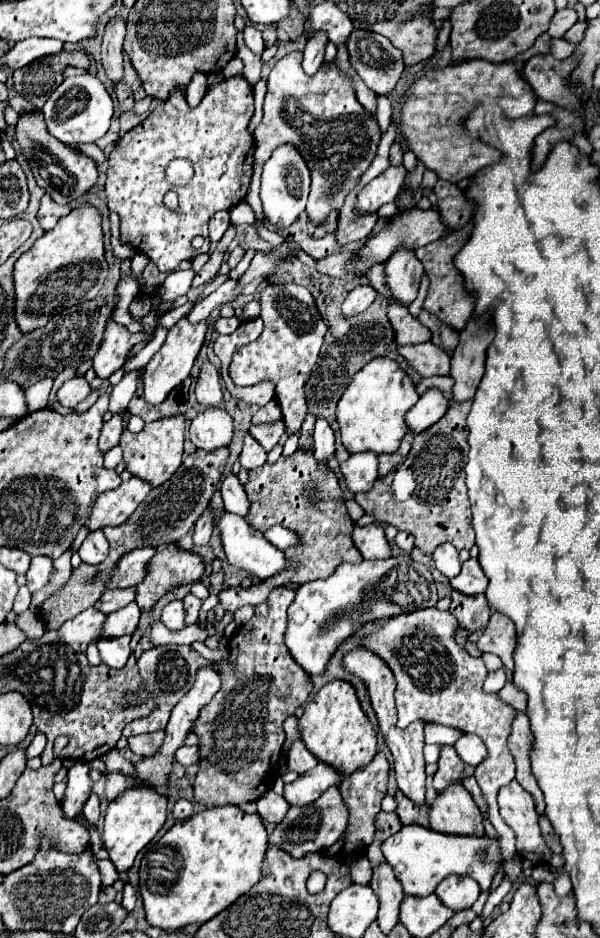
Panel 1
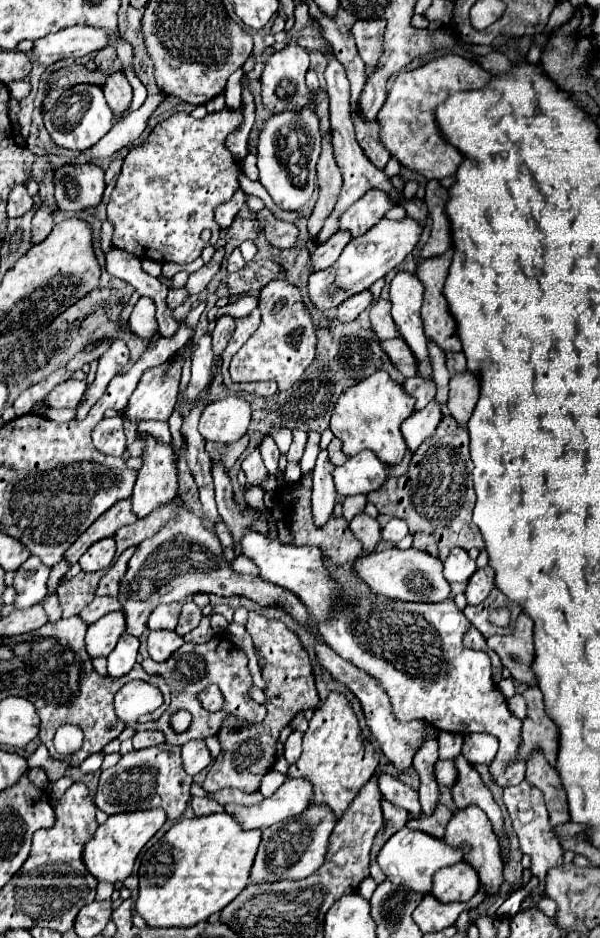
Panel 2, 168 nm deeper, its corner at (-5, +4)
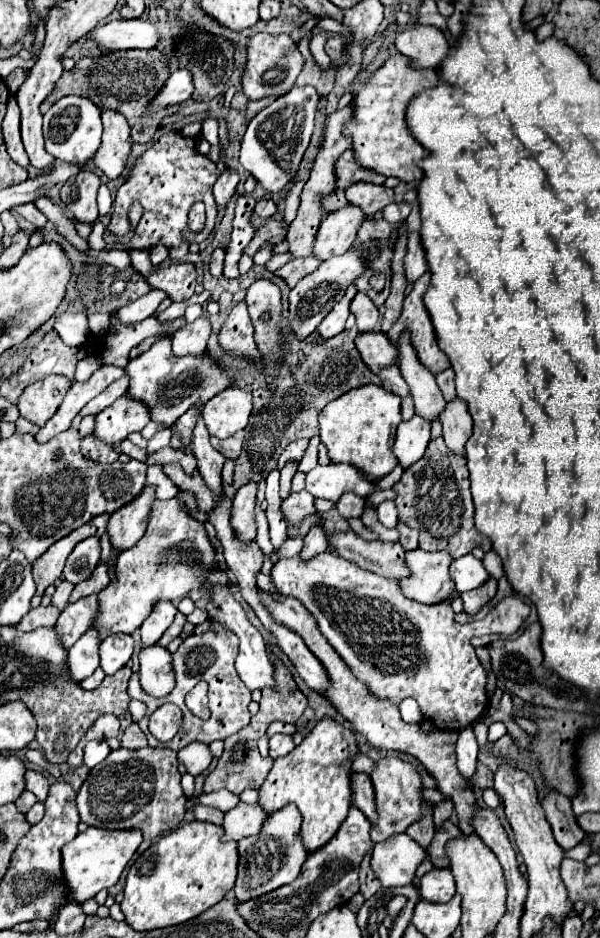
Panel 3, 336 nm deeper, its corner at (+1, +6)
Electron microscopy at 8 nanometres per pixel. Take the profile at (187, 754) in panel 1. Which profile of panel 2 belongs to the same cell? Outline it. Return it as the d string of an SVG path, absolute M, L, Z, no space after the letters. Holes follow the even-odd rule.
M189 741L183 745L183 765L189 775L197 775L209 763L211 763L211 755L205 741Z

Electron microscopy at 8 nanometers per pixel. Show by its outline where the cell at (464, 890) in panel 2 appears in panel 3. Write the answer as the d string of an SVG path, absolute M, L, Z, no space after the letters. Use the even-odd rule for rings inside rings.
M431 869L421 877L421 895L431 903L447 903L455 895L451 869Z

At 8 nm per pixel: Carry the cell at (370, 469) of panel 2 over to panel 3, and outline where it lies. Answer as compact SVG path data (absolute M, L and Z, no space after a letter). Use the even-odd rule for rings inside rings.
M347 463L317 465L307 473L305 489L313 497L337 501L343 493L353 491L359 497L369 497L377 491L377 481L367 479L357 467Z

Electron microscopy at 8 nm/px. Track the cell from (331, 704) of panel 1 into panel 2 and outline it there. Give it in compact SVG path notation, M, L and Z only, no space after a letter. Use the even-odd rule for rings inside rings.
M331 693L325 703L315 709L309 729L303 735L303 753L297 763L289 765L287 777L305 777L313 785L309 805L325 805L331 809L335 821L343 817L361 787L373 777L379 765L379 753L361 734L357 717L347 699L339 693Z

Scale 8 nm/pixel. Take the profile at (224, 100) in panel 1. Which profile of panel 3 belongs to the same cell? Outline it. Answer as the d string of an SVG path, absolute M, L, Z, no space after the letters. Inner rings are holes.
M169 131L165 133L153 147L149 147L141 157L137 157L135 165L131 167L129 177L125 183L117 189L115 201L113 201L113 213L109 217L109 223L103 227L103 223L93 225L93 233L89 235L89 245L95 251L103 249L151 249L157 245L163 247L179 247L179 243L203 243L213 227L217 217L217 207L213 201L213 185L219 179L219 169L207 155L197 153L197 139L185 137L181 131ZM203 201L207 207L207 221L205 229L201 233L191 233L187 227L187 215L191 207ZM133 203L139 203L143 207L143 215L135 227L131 227L129 221L129 209ZM109 229L113 235L123 237L121 243L105 243L103 233ZM133 231L131 237L127 237Z

